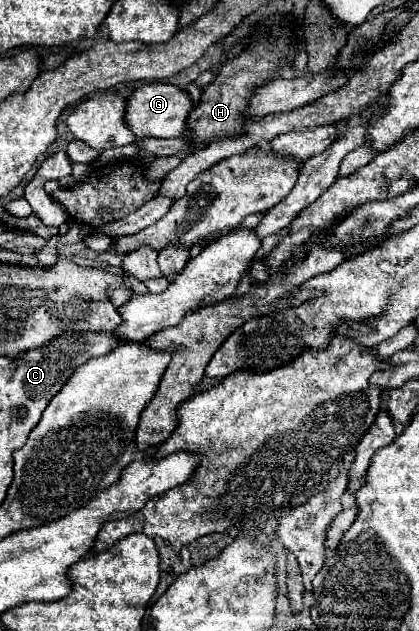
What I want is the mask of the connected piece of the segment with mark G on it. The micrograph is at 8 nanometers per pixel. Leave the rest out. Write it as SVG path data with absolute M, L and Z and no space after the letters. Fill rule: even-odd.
M144 84L140 86L126 104L126 126L134 132L138 140L144 138L178 138L186 130L186 118L192 110L190 96L172 84Z

